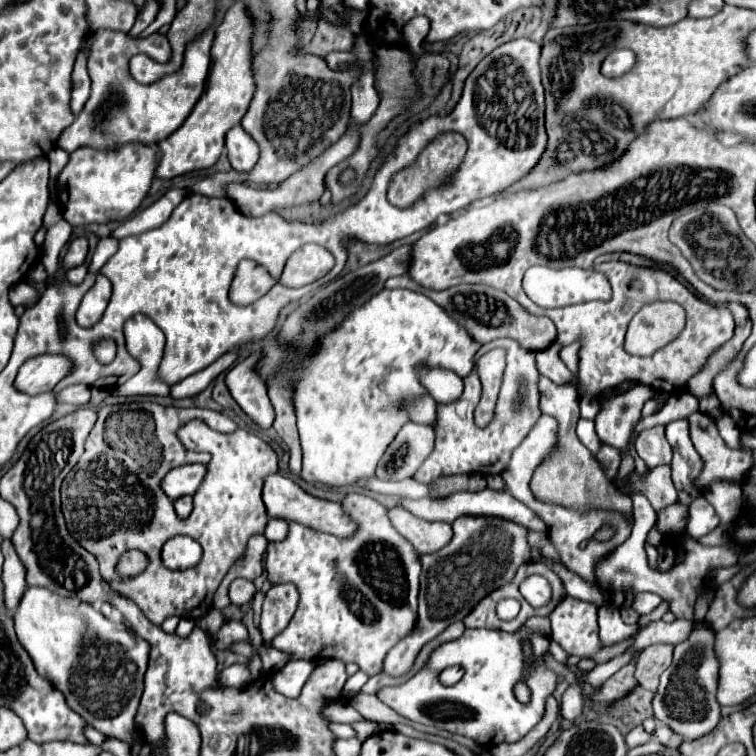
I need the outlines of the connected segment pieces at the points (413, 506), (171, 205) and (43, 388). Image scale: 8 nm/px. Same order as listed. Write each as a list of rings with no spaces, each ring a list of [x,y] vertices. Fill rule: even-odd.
[[[483,489],[477,493],[453,493],[449,497],[443,499],[401,499],[399,501],[401,507],[405,507],[407,511],[411,511],[413,515],[427,519],[427,521],[445,521],[451,523],[457,517],[505,517],[509,521],[517,521],[519,525],[525,525],[529,531],[545,531],[545,523],[531,511],[527,509],[523,503],[519,503],[509,491],[491,491],[491,489]]]
[[[172,189],[163,195],[157,203],[153,203],[151,207],[143,209],[139,215],[135,215],[133,219],[129,219],[127,223],[121,223],[115,231],[113,231],[113,237],[117,239],[123,239],[123,237],[129,237],[129,235],[139,235],[139,233],[145,233],[149,229],[155,229],[159,225],[163,225],[171,211],[179,205],[184,199],[186,192],[182,189]]]
[[[37,355],[21,365],[14,385],[27,395],[39,395],[51,391],[71,371],[73,363],[65,355]]]

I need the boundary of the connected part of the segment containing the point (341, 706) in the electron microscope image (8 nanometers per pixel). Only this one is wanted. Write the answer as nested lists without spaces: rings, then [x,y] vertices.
[[[345,701],[329,703],[327,707],[323,707],[321,715],[323,715],[329,723],[353,723],[353,721],[363,719],[363,717],[361,717],[349,703],[345,703]]]

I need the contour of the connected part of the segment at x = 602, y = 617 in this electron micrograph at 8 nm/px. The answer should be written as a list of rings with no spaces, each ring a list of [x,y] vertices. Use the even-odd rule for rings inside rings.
[[[603,605],[599,609],[599,629],[601,629],[599,631],[601,643],[603,645],[611,645],[611,643],[617,643],[617,641],[633,637],[635,633],[639,633],[641,627],[639,627],[639,623],[635,623],[635,625],[623,623],[617,607]]]

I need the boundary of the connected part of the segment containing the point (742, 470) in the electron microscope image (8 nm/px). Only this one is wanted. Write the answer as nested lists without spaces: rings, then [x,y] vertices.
[[[693,413],[689,417],[691,441],[701,455],[705,467],[697,485],[705,489],[715,479],[743,479],[753,465],[749,451],[729,449],[717,433],[715,421],[709,415]]]

